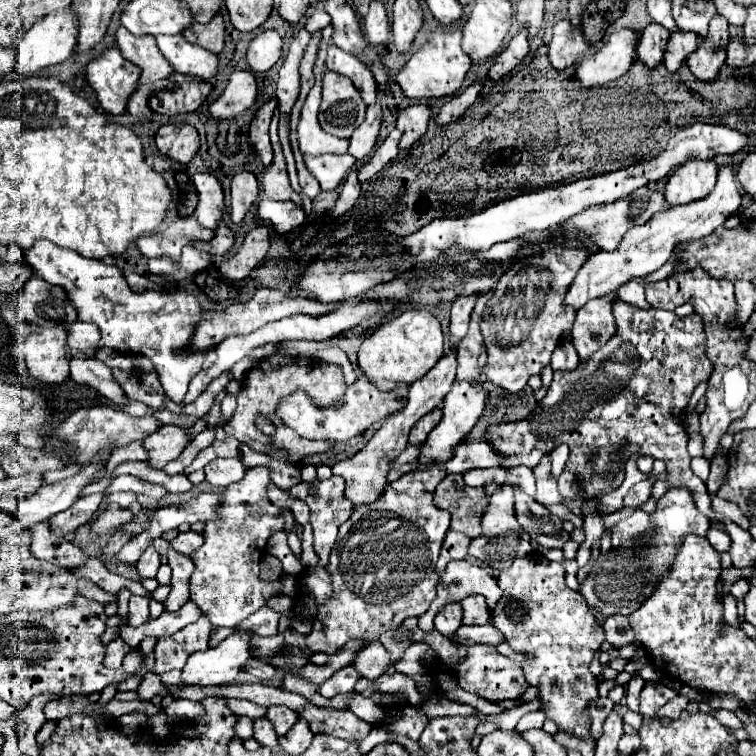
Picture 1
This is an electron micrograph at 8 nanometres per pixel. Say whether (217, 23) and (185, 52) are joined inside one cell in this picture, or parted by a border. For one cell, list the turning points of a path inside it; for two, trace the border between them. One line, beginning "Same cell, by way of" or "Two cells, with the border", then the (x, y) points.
Two cells, with the border (182, 34), (190, 43), (193, 43), (195, 46), (203, 47), (204, 49), (207, 49), (208, 51), (211, 51), (212, 53), (215, 53), (218, 56)

